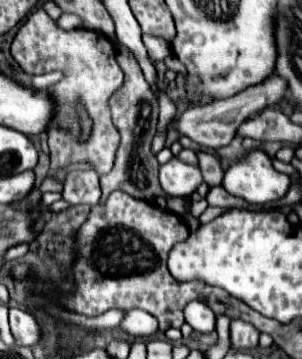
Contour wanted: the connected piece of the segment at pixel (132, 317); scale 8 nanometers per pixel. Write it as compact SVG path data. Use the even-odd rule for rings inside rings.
M128 310L124 322L120 324L120 328L126 334L150 336L150 334L158 332L158 320L152 314L146 314L144 310Z

